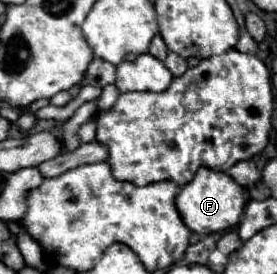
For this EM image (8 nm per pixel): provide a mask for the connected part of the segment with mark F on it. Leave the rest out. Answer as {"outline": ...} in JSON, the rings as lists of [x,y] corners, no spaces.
{"outline":[[[200,167],[194,179],[180,189],[176,197],[176,207],[190,231],[208,235],[208,233],[232,229],[240,223],[240,217],[246,207],[246,195],[244,195],[244,189],[230,175],[212,171],[208,167]]]}

